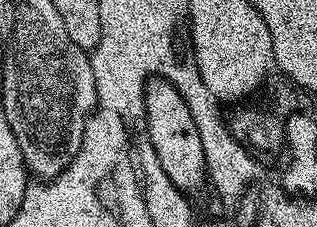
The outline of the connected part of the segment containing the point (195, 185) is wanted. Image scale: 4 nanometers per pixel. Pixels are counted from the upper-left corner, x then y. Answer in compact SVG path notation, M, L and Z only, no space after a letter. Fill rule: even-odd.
M148 77L143 88L145 99L145 119L147 134L153 143L153 151L161 163L161 171L185 195L192 195L207 181L205 147L201 147L201 135L197 135L197 123L193 123L193 113L189 111L181 91L164 77Z

